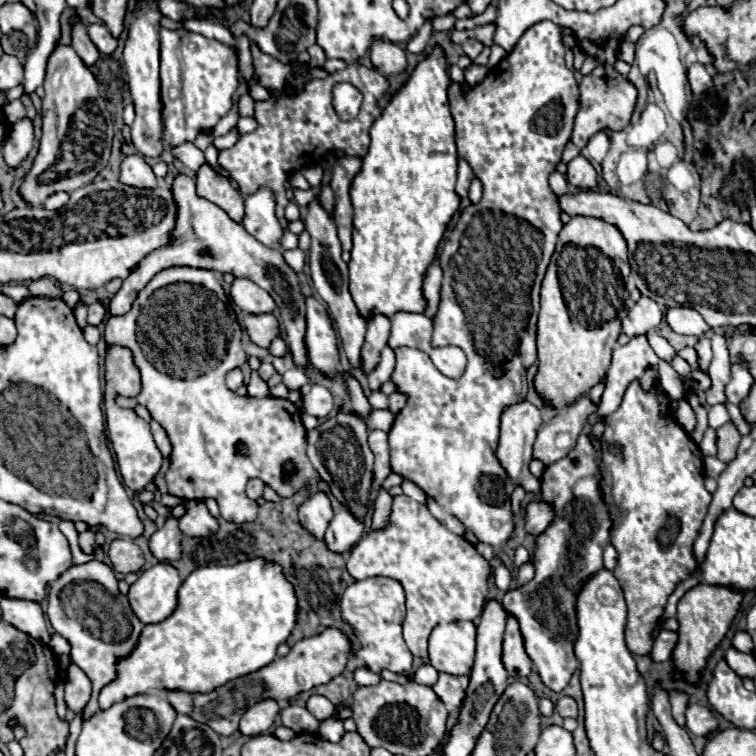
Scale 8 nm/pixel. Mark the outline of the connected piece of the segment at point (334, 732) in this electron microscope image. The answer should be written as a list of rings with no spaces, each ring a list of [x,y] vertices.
[[[328,719],[328,721],[324,721],[324,723],[320,725],[318,733],[320,733],[322,737],[326,737],[328,741],[337,743],[345,733],[342,719]]]

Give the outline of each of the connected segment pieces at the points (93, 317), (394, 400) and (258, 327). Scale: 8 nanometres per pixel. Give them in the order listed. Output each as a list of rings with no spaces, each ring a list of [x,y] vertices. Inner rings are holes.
[[[96,301],[96,303],[88,305],[88,319],[86,321],[88,321],[88,325],[100,325],[104,315],[106,315],[106,309]]]
[[[398,391],[392,393],[388,397],[388,399],[389,399],[388,409],[392,413],[394,413],[394,415],[399,413],[400,410],[405,407],[406,402],[407,402],[407,397],[404,394],[398,392]]]
[[[272,313],[246,315],[244,327],[246,327],[250,339],[260,347],[270,347],[272,339],[276,339],[280,335],[280,323]]]

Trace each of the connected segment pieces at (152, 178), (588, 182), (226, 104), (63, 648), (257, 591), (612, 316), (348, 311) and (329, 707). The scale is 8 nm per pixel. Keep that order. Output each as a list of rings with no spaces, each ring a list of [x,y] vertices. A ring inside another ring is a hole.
[[[130,155],[122,161],[120,181],[124,185],[138,187],[138,189],[154,189],[156,187],[156,175],[154,175],[152,167],[140,155]]]
[[[578,155],[568,163],[566,177],[568,177],[568,183],[572,183],[578,189],[594,189],[598,185],[596,169],[584,155]]]
[[[182,31],[180,43],[180,117],[184,117],[184,129],[180,133],[172,133],[168,141],[176,141],[176,147],[188,141],[194,141],[198,133],[212,131],[214,125],[224,117],[232,107],[232,93],[238,83],[238,57],[236,53],[222,45],[216,39],[208,39],[204,35]]]
[[[52,633],[52,637],[50,637],[50,641],[48,641],[48,647],[54,651],[54,653],[58,653],[58,655],[68,655],[70,653],[70,645],[68,645],[68,641],[64,641],[64,637],[60,637],[58,633]]]
[[[252,559],[228,567],[198,567],[180,585],[174,613],[160,623],[144,625],[136,649],[116,661],[116,679],[100,691],[100,709],[148,689],[210,693],[232,679],[254,673],[276,657],[276,647],[292,633],[296,615],[294,587],[274,563]]]
[[[574,217],[560,231],[560,239],[540,291],[538,313],[538,373],[534,375],[534,387],[538,397],[552,409],[564,409],[572,405],[580,395],[598,385],[610,365],[612,349],[620,335],[622,315],[626,317],[624,301],[630,297],[624,283],[630,275],[628,247],[622,233],[596,217]]]
[[[318,201],[308,205],[308,213],[306,213],[306,229],[312,235],[312,245],[310,245],[310,271],[312,271],[312,281],[316,291],[320,293],[320,297],[328,303],[330,307],[330,315],[338,325],[338,333],[340,333],[340,341],[342,347],[350,359],[350,363],[354,367],[360,367],[360,349],[364,343],[364,335],[366,335],[366,321],[358,315],[358,309],[348,293],[348,267],[342,261],[340,253],[340,241],[336,235],[336,225],[330,213],[326,213]]]
[[[314,693],[314,695],[308,697],[308,701],[306,701],[306,709],[308,709],[316,719],[320,719],[320,721],[328,719],[328,717],[334,713],[334,705],[332,705],[332,701],[328,701],[326,697],[322,697],[322,695],[318,695],[318,693]]]

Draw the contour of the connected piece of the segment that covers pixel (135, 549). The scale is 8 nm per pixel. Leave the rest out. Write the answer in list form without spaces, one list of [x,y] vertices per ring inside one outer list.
[[[128,537],[124,539],[114,539],[110,543],[108,557],[112,561],[112,567],[116,573],[138,573],[144,565],[144,553],[142,549]]]

